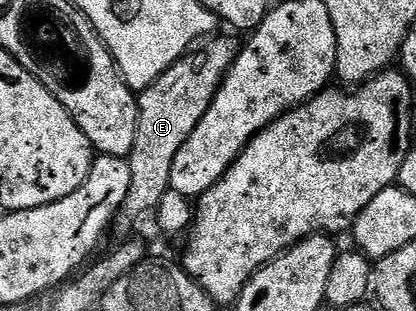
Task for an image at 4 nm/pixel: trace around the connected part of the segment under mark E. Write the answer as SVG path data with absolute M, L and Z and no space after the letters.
M209 37L203 44L189 50L166 72L162 72L162 76L158 76L150 88L139 91L138 128L134 136L134 148L127 156L130 192L126 194L114 223L114 230L124 234L120 236L131 235L132 225L139 218L147 214L149 217L155 212L162 204L162 196L172 189L170 172L174 169L174 156L178 156L178 148L190 140L190 132L198 128L198 120L206 116L206 108L210 108L238 53L238 42L220 37Z

